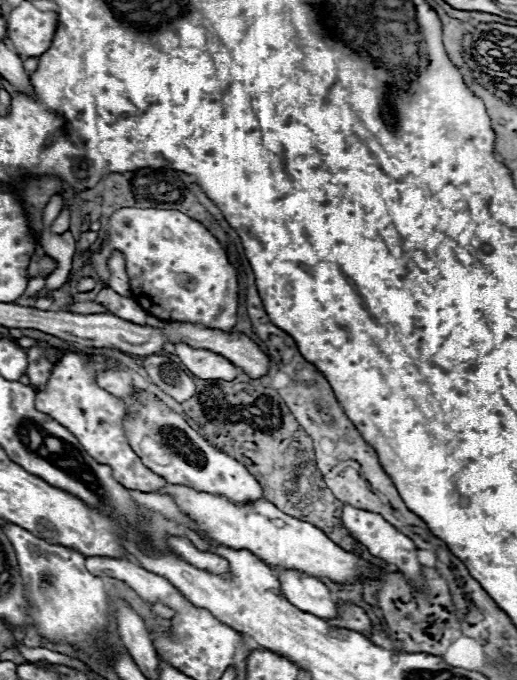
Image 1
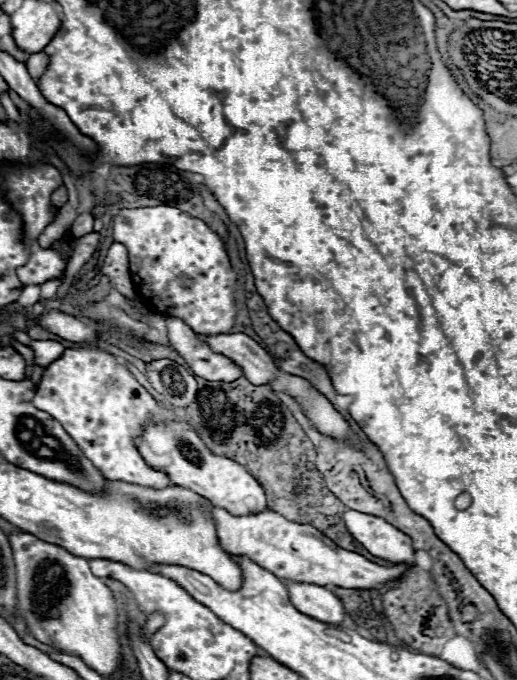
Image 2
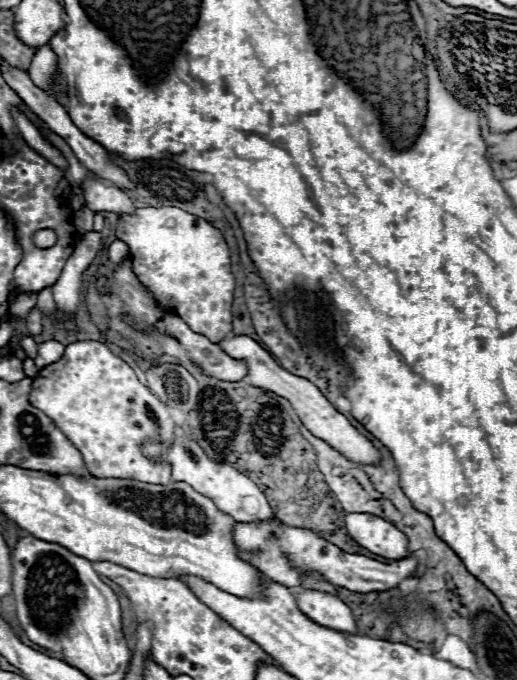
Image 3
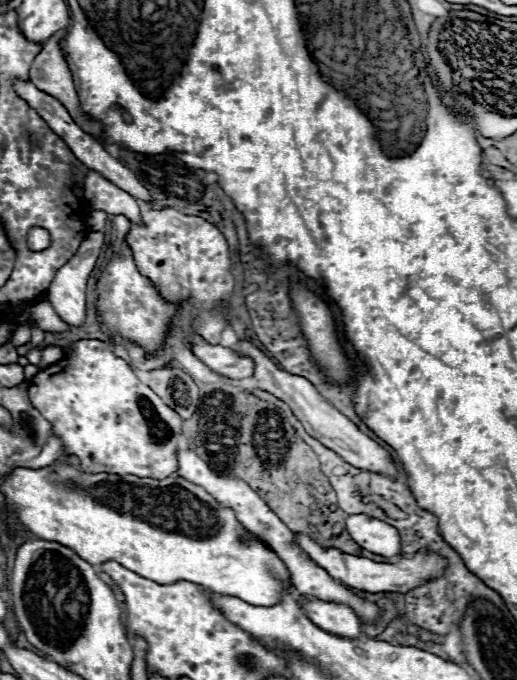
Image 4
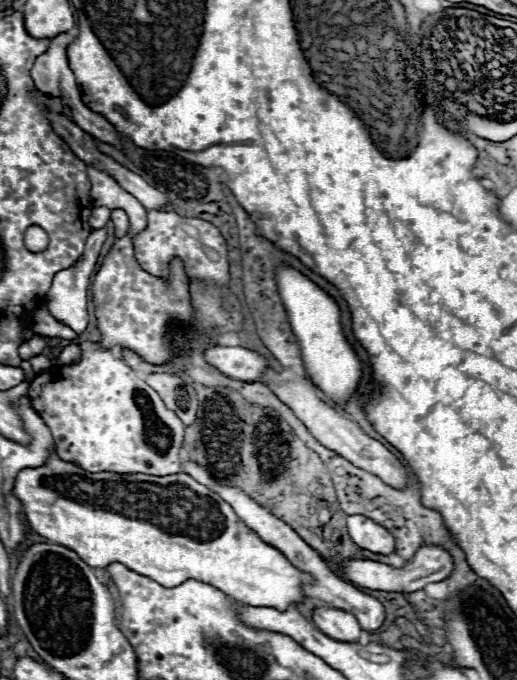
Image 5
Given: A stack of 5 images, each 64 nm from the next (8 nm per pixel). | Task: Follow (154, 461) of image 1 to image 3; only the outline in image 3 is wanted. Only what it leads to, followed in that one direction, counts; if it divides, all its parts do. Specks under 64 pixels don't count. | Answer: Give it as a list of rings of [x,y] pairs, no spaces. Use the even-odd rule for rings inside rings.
[[[176,438],[170,448],[166,448],[164,444],[148,442],[148,444],[144,444],[144,454],[146,456],[162,456],[162,458],[166,458],[172,464],[172,480],[186,482],[194,490],[202,492],[204,496],[210,496],[214,500],[214,504],[222,512],[232,514],[236,522],[274,520],[274,512],[268,506],[264,494],[258,490],[258,486],[250,478],[246,478],[244,474],[240,474],[238,470],[234,470],[232,464],[210,460],[204,454],[204,450],[194,440],[190,440],[190,438]]]

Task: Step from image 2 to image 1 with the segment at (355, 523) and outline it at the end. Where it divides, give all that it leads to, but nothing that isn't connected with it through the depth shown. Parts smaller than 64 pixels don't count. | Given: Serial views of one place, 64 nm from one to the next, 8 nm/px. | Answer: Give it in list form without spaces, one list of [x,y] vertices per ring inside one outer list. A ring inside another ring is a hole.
[[[344,506],[344,512],[342,512],[342,522],[346,524],[346,528],[350,530],[350,534],[360,542],[360,544],[364,544],[366,548],[368,548],[368,552],[372,554],[372,556],[376,556],[376,558],[382,558],[384,562],[388,562],[388,564],[394,564],[396,568],[398,568],[398,572],[400,574],[404,574],[414,586],[420,586],[422,584],[422,574],[420,574],[420,570],[422,570],[422,566],[418,564],[418,560],[416,560],[416,546],[414,546],[414,542],[408,538],[408,536],[404,536],[402,532],[398,532],[392,524],[388,524],[382,516],[378,516],[378,514],[374,514],[374,512],[366,512],[366,510],[360,510],[360,508],[352,508],[352,506]]]

